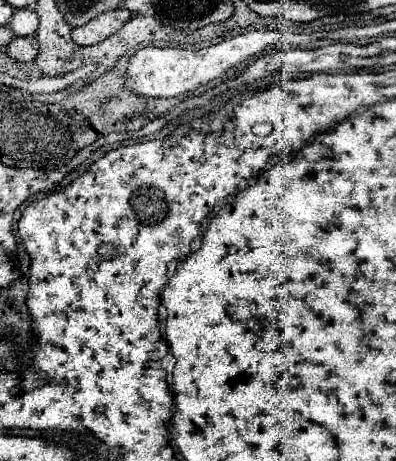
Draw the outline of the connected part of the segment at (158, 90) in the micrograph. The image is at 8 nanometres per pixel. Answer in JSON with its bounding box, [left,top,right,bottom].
[126,30,264,96]

